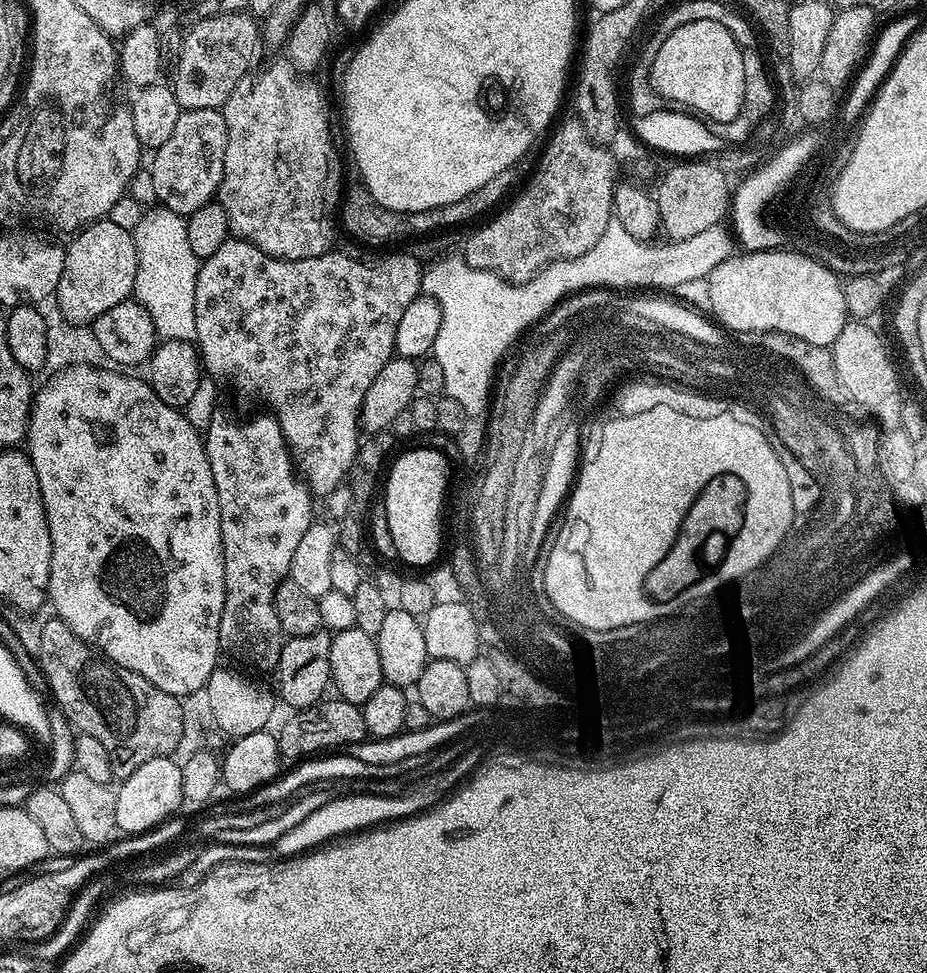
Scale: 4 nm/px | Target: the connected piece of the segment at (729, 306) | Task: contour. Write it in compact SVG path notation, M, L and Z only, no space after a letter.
M744 250L723 260L706 279L711 315L729 333L784 332L828 348L850 320L841 277L819 259L786 251Z

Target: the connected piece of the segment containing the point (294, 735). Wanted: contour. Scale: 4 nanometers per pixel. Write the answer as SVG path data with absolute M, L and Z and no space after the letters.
M325 698L319 704L293 711L291 715L278 731L280 755L285 761L300 762L317 754L344 750L349 744L363 741L368 736L363 707L339 698Z

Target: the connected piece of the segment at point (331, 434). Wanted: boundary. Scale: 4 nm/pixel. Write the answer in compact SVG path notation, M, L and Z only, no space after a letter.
M229 238L210 254L210 258L202 261L198 270L198 282L194 290L194 324L196 326L195 344L200 349L202 368L209 377L217 381L229 380L236 384L236 388L244 396L257 396L268 403L267 411L276 417L280 429L284 435L284 442L288 451L292 453L292 459L313 497L328 496L336 487L345 483L350 466L356 457L356 451L362 443L362 425L360 423L360 407L362 398L366 398L366 390L370 390L370 382L378 378L378 373L386 362L394 358L396 350L396 335L398 334L398 322L402 322L402 314L406 314L406 306L414 302L414 298L421 295L420 283L424 277L422 264L419 264L412 256L388 256L377 264L367 264L364 260L355 260L344 252L329 250L321 256L314 258L302 258L301 260L283 260L274 258L258 246L254 246L245 240Z

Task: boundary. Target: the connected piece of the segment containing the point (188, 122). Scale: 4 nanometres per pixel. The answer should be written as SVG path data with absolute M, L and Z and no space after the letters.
M183 109L174 126L174 134L152 156L152 192L165 208L189 217L202 206L213 203L220 191L226 158L226 122L223 111Z

